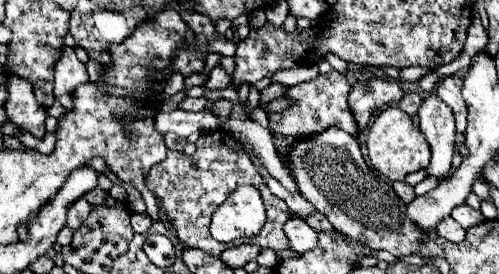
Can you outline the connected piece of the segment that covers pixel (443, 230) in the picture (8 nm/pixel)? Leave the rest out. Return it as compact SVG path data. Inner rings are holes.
M452 216L440 220L438 226L436 226L436 232L438 232L438 236L442 236L442 238L446 238L450 242L462 242L464 236L466 236L464 228L458 228L458 224L454 224Z

